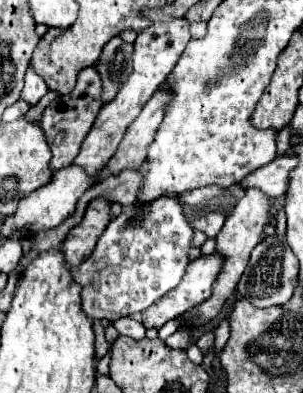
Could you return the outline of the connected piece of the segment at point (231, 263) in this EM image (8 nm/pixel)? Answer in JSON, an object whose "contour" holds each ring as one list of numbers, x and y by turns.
{"contour":[[247,191,245,197,237,203,237,207,233,209,233,213,225,219,223,229,219,231,219,235,215,237,217,247,215,253,223,259,221,271,213,283,213,293,209,299,205,299,201,305,193,307,187,315,191,315,189,325,191,327,203,327,207,325,211,319,215,319,223,307,223,303,231,297,231,293,235,291,247,263,249,263,249,255,253,251,253,247,261,241,263,237,263,227,271,221,271,207,273,207,273,199,265,199,265,195,261,195,259,191]]}

